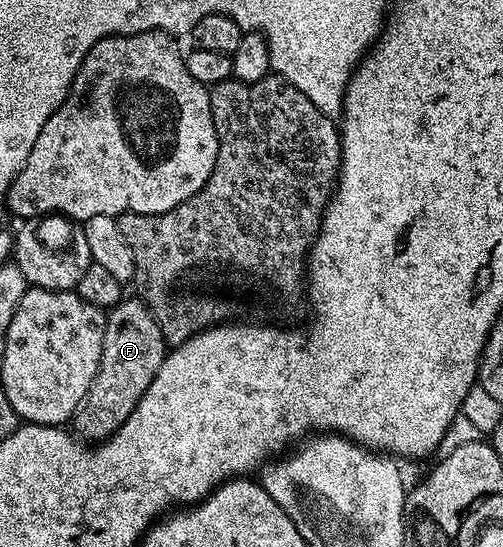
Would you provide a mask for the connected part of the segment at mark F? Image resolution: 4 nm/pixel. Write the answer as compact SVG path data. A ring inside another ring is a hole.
M123 298L115 308L109 309L104 330L104 346L100 354L100 366L96 370L96 378L92 382L88 394L83 398L82 405L78 407L72 421L72 428L75 428L73 431L79 437L88 432L88 434L94 434L94 442L106 440L120 426L124 426L128 414L132 414L132 410L136 410L136 402L140 402L140 398L144 398L144 390L148 390L148 386L152 386L152 378L156 378L156 370L160 370L168 351L166 339L152 310L142 299L133 299Z

